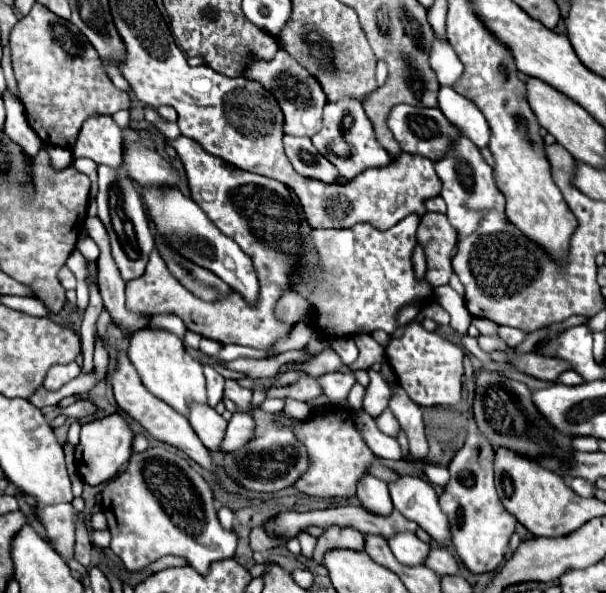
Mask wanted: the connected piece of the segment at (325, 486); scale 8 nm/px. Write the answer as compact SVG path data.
M332 409L332 411L318 413L310 417L310 421L306 421L304 425L296 427L296 435L300 437L300 441L304 441L308 453L312 455L308 473L304 473L304 477L300 477L300 481L296 481L294 485L300 493L312 495L312 497L354 497L356 483L366 473L372 473L374 477L386 483L396 481L398 473L378 465L380 457L376 457L368 449L368 445L364 445L364 439L356 431L352 417L346 411Z

